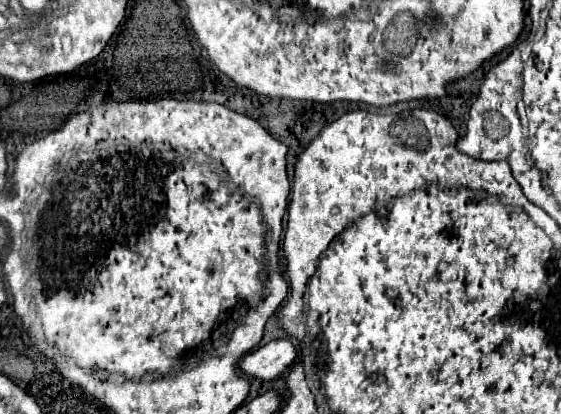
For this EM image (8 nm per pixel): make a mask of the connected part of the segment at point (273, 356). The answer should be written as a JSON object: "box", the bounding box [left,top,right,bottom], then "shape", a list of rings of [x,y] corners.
{"box":[240,339,296,381],"shape":[[[274,339],[254,351],[250,351],[242,361],[240,367],[246,375],[254,375],[266,381],[274,381],[282,377],[288,367],[296,359],[296,347],[290,339]]]}

